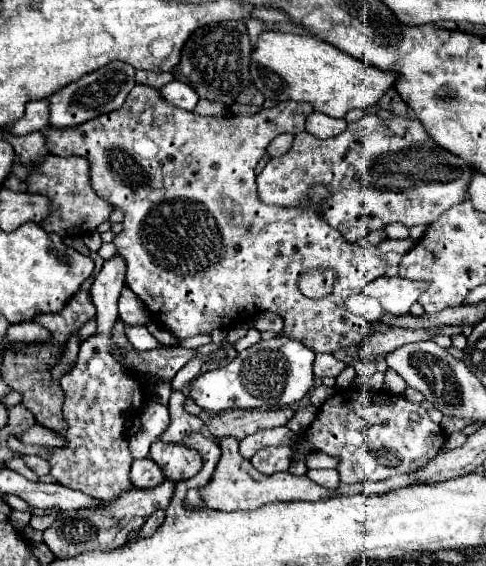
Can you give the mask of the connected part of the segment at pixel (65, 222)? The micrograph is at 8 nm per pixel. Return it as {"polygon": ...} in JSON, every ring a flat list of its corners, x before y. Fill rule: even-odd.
{"polygon":[[46,157,46,161,42,161,42,165,30,173,26,187,28,193,46,195,50,201,54,201,54,213,50,215,50,221,42,221,42,227,62,237,94,231,100,223,108,221,108,215,112,211,112,205,94,193,90,183,90,165,84,157]]}

